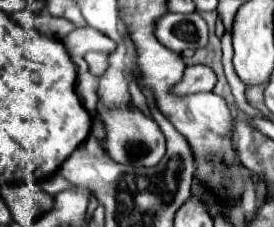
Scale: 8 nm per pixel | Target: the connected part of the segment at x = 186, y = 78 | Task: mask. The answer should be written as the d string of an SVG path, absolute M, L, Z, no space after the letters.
M196 64L184 70L182 80L176 86L172 86L172 94L186 96L186 94L196 94L196 92L210 92L214 84L216 84L214 72L208 66Z

